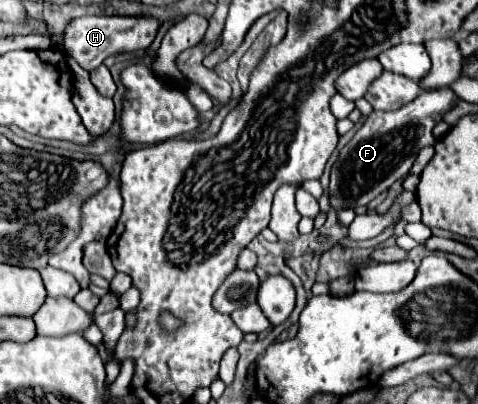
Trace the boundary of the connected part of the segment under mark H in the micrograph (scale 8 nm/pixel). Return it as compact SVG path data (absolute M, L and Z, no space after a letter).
M83 16L75 18L65 30L65 52L81 64L83 70L93 72L107 56L149 48L159 30L159 20L153 16Z

